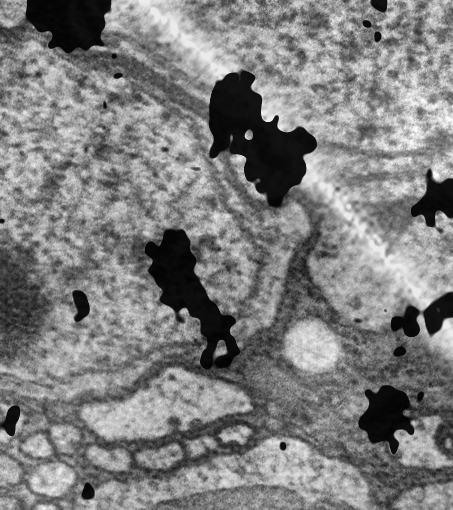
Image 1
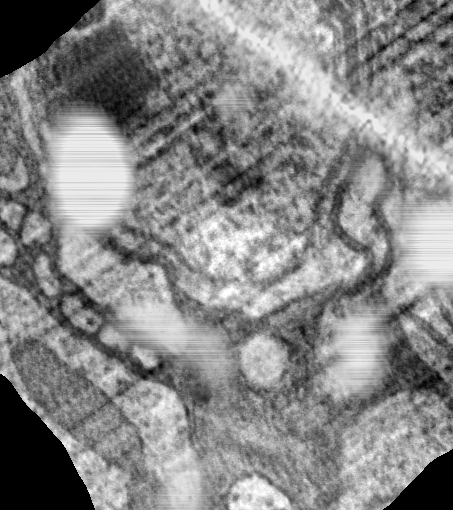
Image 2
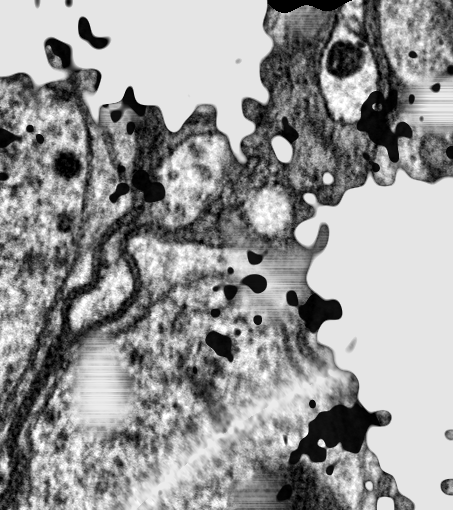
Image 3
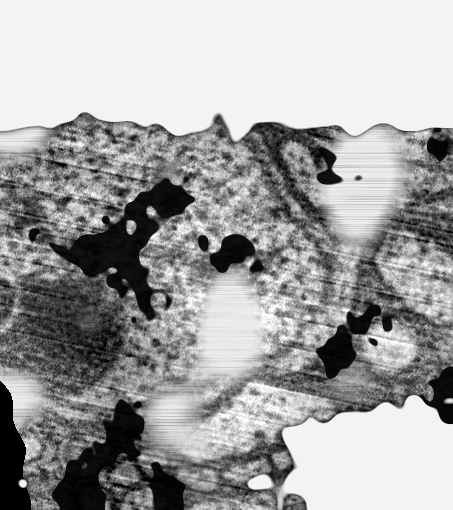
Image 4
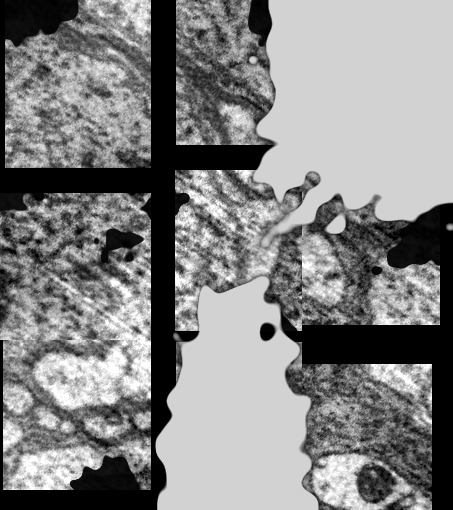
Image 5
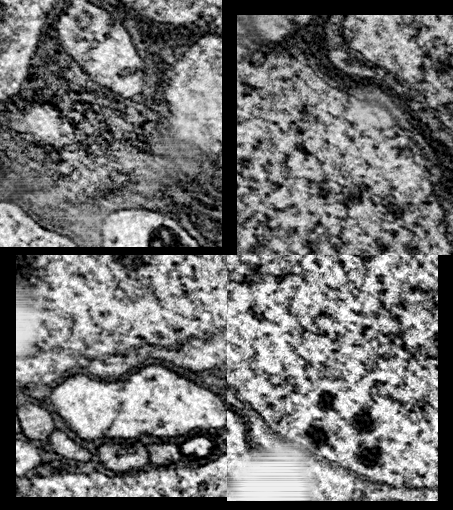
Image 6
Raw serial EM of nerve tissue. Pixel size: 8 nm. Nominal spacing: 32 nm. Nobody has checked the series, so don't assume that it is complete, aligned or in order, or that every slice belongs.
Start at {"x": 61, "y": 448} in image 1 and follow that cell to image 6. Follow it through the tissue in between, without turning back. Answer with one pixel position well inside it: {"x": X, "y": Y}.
{"x": 37, "y": 423}

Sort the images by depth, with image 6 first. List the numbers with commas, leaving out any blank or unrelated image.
6, 5, 3, 2, 4, 1

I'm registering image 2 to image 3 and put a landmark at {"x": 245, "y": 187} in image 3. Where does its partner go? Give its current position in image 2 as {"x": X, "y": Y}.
{"x": 295, "y": 367}

